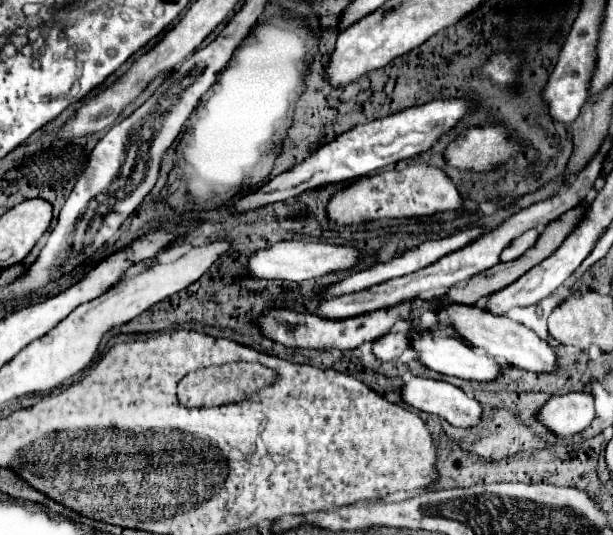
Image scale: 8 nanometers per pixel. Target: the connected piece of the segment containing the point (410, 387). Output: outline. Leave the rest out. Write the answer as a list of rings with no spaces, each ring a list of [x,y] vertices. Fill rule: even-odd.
[[[414,376],[402,386],[402,398],[410,406],[436,414],[458,428],[474,428],[482,420],[482,404],[442,380]]]

